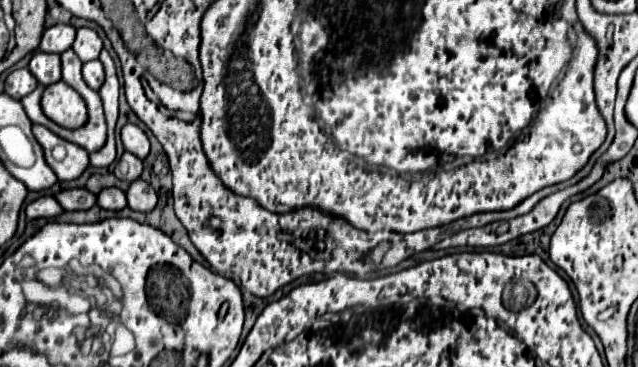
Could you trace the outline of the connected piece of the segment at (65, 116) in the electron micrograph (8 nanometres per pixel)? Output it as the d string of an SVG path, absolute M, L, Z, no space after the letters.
M62 80L46 86L42 96L42 110L50 120L70 130L82 128L88 120L86 102L74 88L70 88Z

